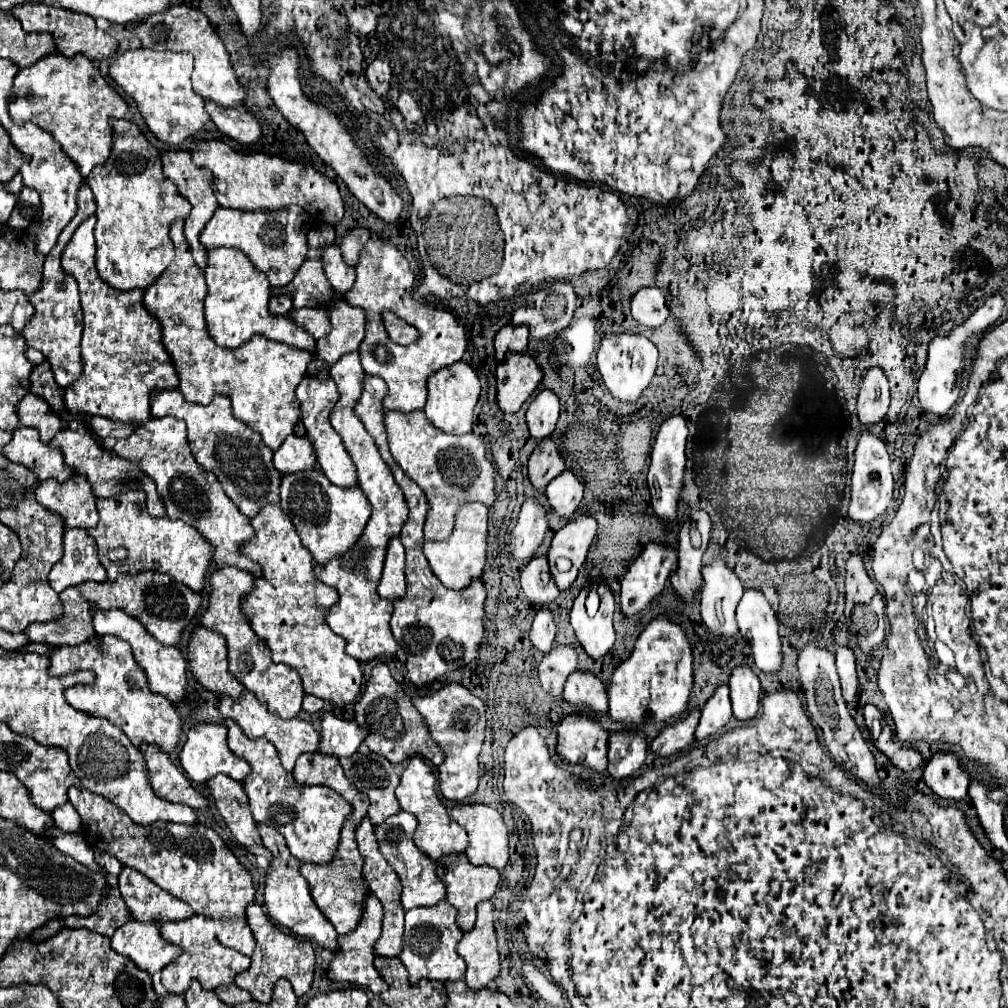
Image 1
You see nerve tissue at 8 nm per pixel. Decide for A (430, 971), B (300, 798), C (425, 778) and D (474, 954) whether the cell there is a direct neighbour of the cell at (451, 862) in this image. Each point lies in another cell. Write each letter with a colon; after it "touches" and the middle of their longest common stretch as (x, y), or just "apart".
A: touches (456, 915)
B: apart
C: touches (450, 854)
D: touches (475, 914)

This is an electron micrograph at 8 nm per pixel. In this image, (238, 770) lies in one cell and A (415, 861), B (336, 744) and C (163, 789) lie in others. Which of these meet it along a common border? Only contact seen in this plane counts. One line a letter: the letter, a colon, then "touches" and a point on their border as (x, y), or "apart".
A: apart
B: apart
C: touches (187, 776)

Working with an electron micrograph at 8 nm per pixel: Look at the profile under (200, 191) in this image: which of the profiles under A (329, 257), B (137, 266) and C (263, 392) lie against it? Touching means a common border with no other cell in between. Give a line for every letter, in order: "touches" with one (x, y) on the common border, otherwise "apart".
A: apart
B: touches (175, 185)
C: touches (190, 247)

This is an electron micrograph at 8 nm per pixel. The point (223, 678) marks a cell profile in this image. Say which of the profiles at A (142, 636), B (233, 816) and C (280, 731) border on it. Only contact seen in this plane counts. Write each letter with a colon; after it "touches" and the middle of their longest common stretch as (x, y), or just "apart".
A: touches (187, 662)
B: apart
C: touches (233, 698)

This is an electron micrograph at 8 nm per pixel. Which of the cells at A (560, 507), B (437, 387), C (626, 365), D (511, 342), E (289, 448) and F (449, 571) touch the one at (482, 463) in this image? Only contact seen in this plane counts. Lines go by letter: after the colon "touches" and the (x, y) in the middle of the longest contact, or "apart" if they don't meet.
A: apart
B: touches (440, 429)
C: apart
D: apart
E: apart
F: touches (455, 520)

